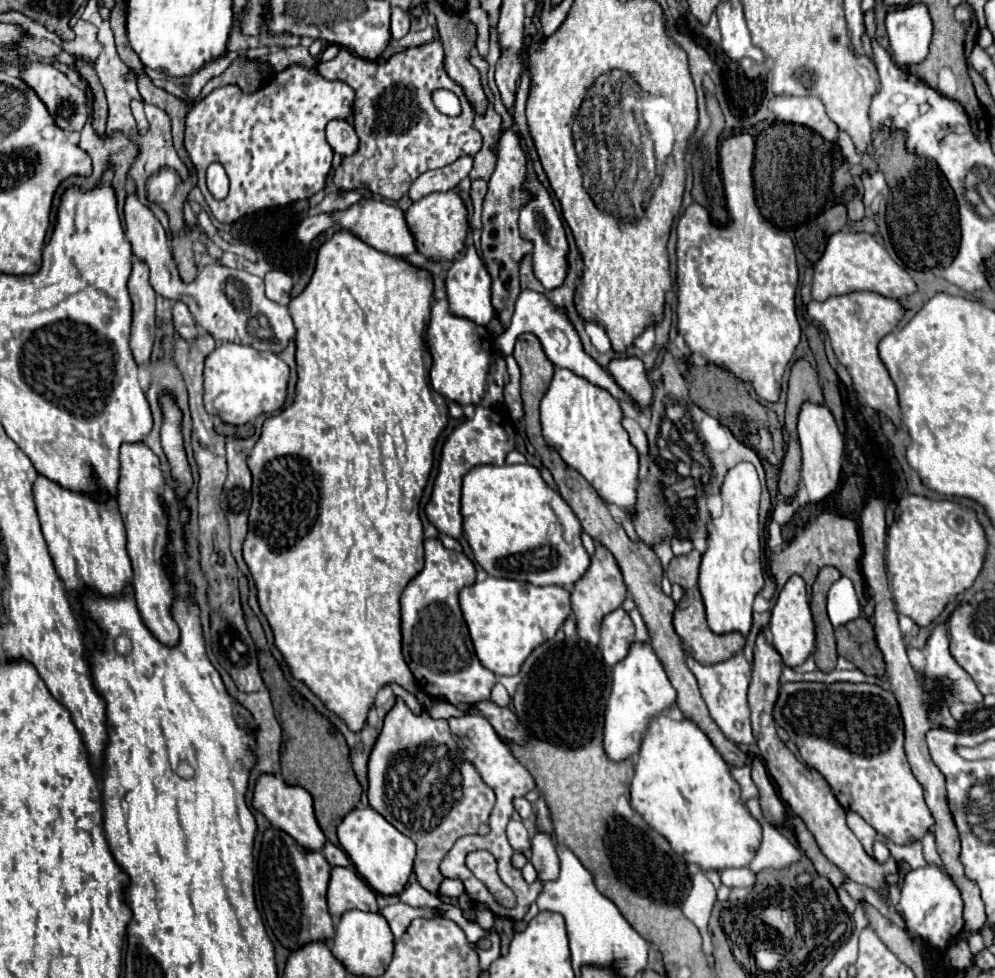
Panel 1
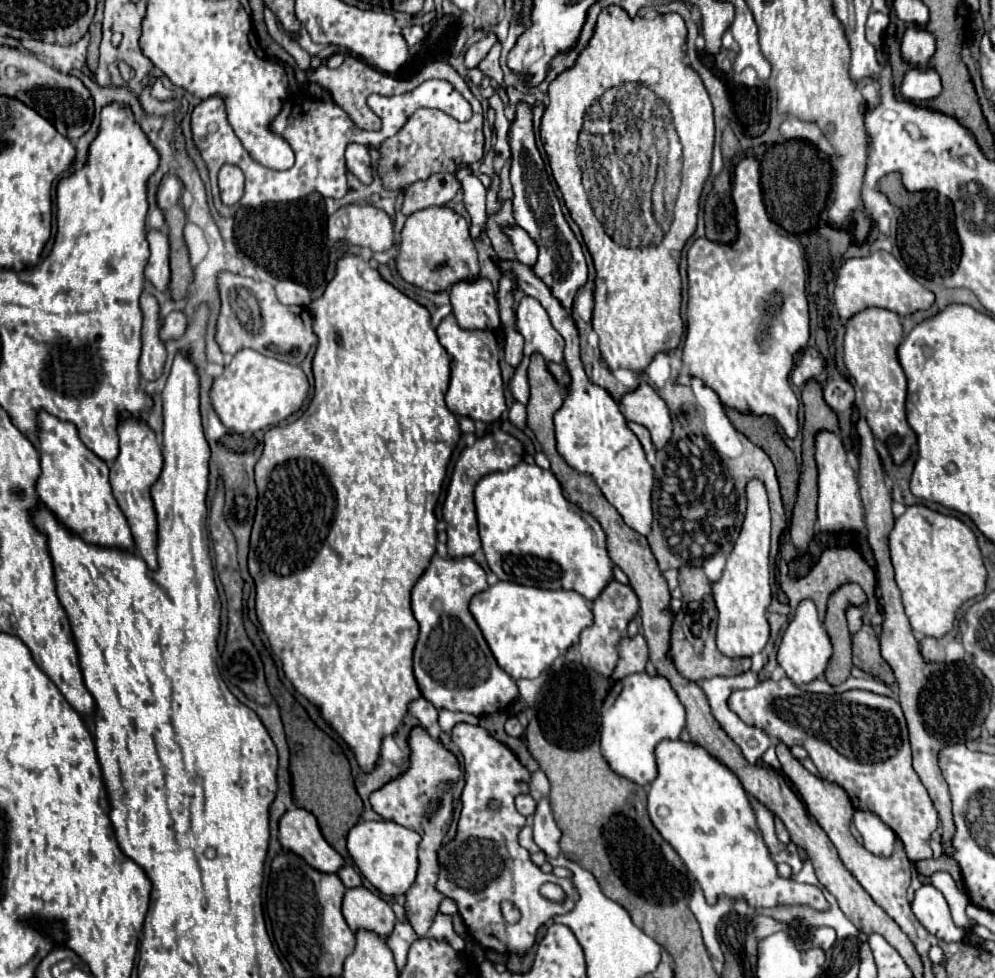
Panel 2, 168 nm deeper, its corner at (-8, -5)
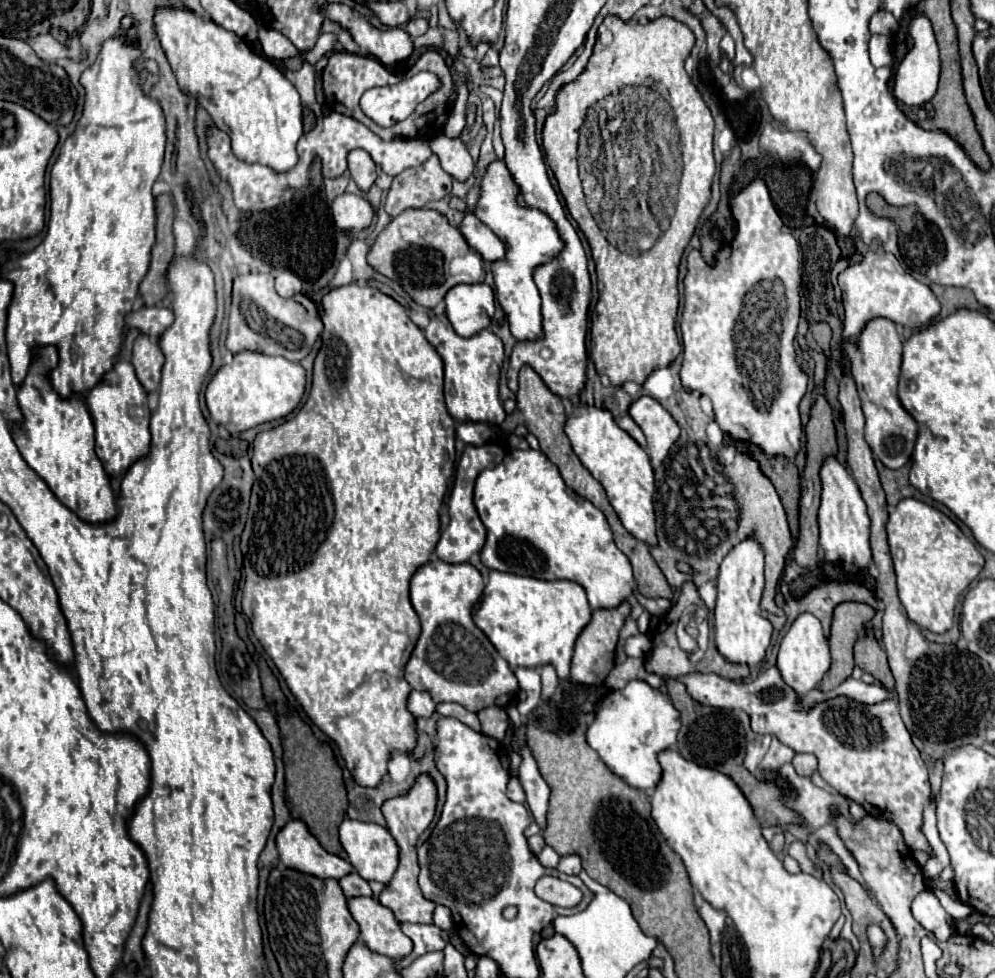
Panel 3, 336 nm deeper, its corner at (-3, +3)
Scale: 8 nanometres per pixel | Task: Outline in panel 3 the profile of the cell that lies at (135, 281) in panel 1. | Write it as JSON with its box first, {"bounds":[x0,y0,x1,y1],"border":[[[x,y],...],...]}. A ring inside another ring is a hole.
{"bounds":[131,334,163,392],"border":[[[139,334],[133,344],[131,364],[143,388],[147,392],[155,392],[161,382],[161,368],[163,368],[163,352],[157,342],[153,342],[147,334]]]}

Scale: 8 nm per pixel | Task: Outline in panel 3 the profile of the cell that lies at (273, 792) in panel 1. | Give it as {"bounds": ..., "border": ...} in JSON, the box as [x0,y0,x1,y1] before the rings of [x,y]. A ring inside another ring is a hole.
{"bounds":[277,820,353,878],"border":[[[289,820],[277,834],[279,858],[285,866],[295,868],[305,874],[315,874],[317,878],[343,878],[353,870],[353,866],[327,852],[319,840],[309,832],[303,820]]]}

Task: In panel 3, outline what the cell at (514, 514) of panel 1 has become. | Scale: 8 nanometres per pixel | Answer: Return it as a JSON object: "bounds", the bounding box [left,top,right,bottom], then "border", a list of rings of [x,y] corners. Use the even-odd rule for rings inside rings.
{"bounds":[475,448,633,610],"border":[[[529,448],[529,450],[509,450],[507,456],[505,456],[505,460],[503,460],[499,466],[483,470],[483,472],[477,476],[477,482],[475,482],[475,508],[477,508],[477,512],[479,512],[481,522],[483,522],[485,528],[487,528],[487,540],[485,540],[485,546],[483,546],[483,550],[481,550],[481,562],[483,562],[489,570],[511,572],[511,574],[531,576],[531,578],[541,578],[541,580],[573,580],[573,582],[577,582],[577,584],[581,584],[581,586],[585,588],[587,600],[589,600],[589,604],[591,604],[593,610],[597,610],[597,608],[615,608],[615,606],[619,606],[623,600],[627,600],[627,598],[631,596],[631,592],[633,592],[633,572],[631,572],[631,564],[629,564],[627,556],[615,546],[607,520],[603,518],[603,514],[601,514],[591,502],[577,494],[573,494],[573,492],[565,486],[561,474],[559,474],[559,470],[557,470],[557,466],[555,466],[543,452],[531,450],[531,448]]]}

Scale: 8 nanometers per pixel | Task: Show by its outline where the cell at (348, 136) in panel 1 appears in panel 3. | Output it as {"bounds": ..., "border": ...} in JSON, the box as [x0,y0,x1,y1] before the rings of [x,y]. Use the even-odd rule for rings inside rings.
{"bounds":[347,148,377,190],"border":[[[355,148],[347,156],[347,164],[349,164],[351,178],[357,182],[357,186],[361,190],[369,190],[373,186],[373,182],[375,182],[375,176],[377,176],[373,158],[365,150]]]}

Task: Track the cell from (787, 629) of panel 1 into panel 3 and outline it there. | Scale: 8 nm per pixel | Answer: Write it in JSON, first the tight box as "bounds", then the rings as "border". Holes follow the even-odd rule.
{"bounds":[777,612,831,696],"border":[[[803,612],[795,618],[795,622],[791,624],[791,628],[787,630],[787,634],[781,640],[779,646],[779,654],[777,654],[777,668],[783,676],[783,680],[795,690],[799,692],[799,696],[807,694],[811,688],[819,686],[819,682],[823,680],[825,672],[829,670],[831,658],[829,658],[829,646],[827,646],[827,638],[821,630],[819,620],[811,614],[811,612]]]}

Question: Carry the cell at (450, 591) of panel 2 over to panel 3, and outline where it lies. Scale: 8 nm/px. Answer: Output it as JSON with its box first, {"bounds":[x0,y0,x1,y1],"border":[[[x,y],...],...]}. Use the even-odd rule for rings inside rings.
{"bounds":[405,560,519,712],"border":[[[431,560],[423,564],[411,578],[411,604],[421,620],[421,636],[413,648],[413,654],[405,666],[405,680],[413,690],[429,692],[433,702],[457,702],[471,712],[479,712],[489,706],[507,706],[515,692],[519,690],[517,678],[509,664],[493,648],[487,636],[475,626],[471,618],[471,608],[483,592],[483,578],[479,570],[469,564],[449,564],[443,560]]]}

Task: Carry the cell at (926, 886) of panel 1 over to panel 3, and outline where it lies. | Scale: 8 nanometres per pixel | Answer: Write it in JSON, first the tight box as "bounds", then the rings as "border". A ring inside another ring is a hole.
{"bounds":[911,888,953,942],"border":[[[929,888],[915,896],[915,900],[911,904],[911,910],[913,910],[915,920],[925,930],[929,930],[929,932],[935,934],[937,942],[945,942],[953,934],[951,924],[947,920],[947,912],[943,910],[943,906],[939,904],[937,896]]]}

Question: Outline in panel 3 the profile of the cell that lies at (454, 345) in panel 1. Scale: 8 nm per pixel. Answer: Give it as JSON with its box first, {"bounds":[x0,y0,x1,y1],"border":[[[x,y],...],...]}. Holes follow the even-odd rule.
{"bounds":[425,314,505,422],"border":[[[445,314],[433,316],[425,328],[425,338],[439,352],[445,364],[445,404],[449,414],[461,422],[495,422],[505,420],[499,400],[499,370],[503,364],[503,344],[491,330],[481,330],[471,338],[459,336]]]}

